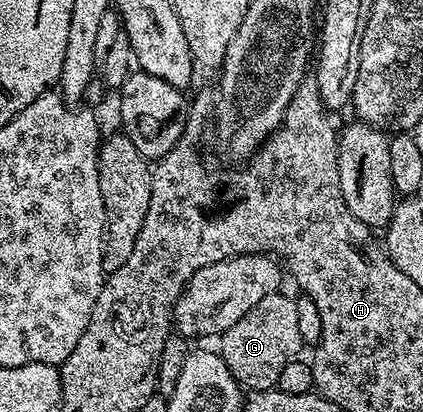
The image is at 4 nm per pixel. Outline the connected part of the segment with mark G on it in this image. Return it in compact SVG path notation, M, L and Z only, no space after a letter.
M284 293L263 297L253 309L247 309L247 313L243 313L243 317L239 317L231 329L219 336L219 343L220 357L237 378L238 384L253 387L249 389L272 388L279 373L283 373L283 365L287 365L296 352L293 350L302 346L297 299Z

